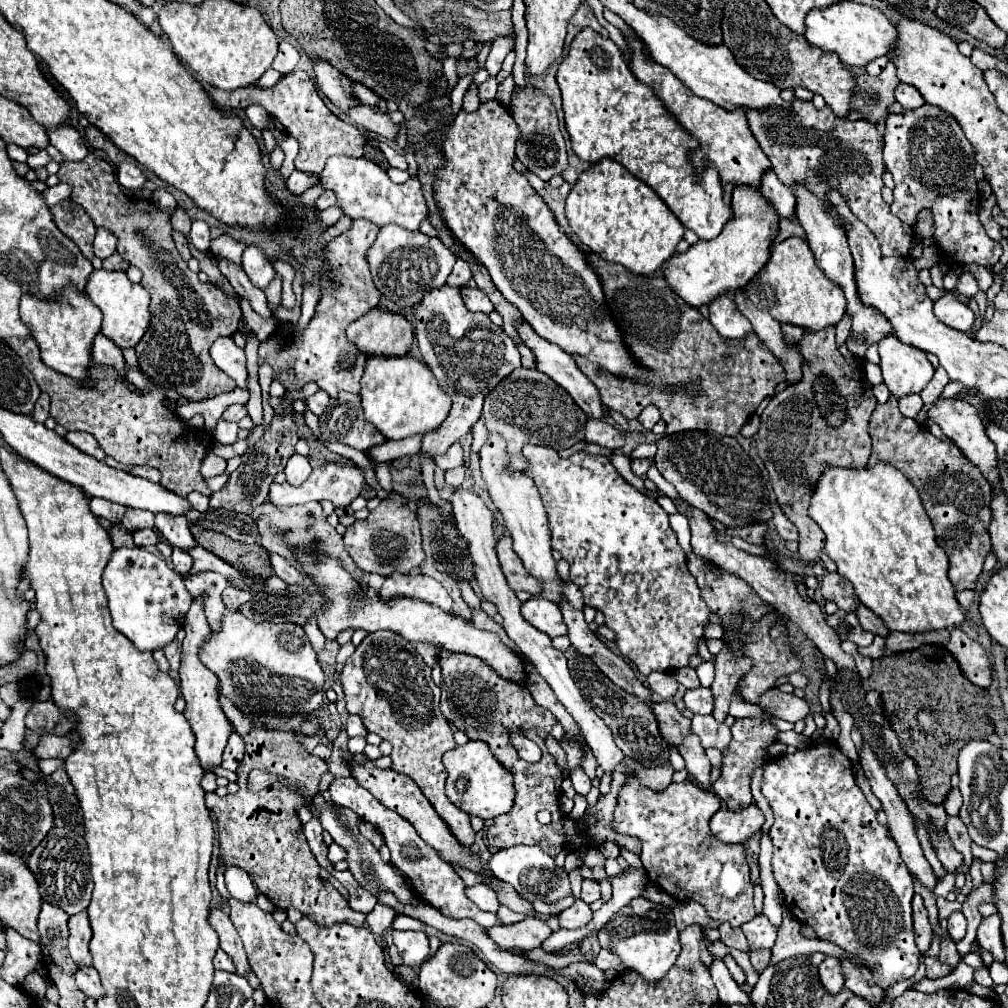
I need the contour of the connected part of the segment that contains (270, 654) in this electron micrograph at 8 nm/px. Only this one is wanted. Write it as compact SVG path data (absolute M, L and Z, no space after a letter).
M227 611L221 629L211 631L203 643L199 659L219 677L221 693L245 715L261 711L313 713L323 705L323 671L301 625L255 623L239 611Z

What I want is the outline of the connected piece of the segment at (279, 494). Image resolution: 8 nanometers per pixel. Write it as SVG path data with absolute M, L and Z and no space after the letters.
M325 463L317 469L313 469L309 479L299 487L291 487L289 483L281 483L281 485L273 483L271 491L269 491L269 501L275 505L299 505L299 503L307 503L307 501L329 499L335 507L347 507L347 505L351 505L353 499L359 497L359 493L363 491L363 485L365 485L365 475L359 465L355 465L355 463Z

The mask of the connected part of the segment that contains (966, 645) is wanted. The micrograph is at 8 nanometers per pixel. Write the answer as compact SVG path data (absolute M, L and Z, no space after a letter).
M953 629L947 651L951 651L951 655L955 655L959 669L971 683L975 683L977 687L983 687L983 689L991 687L993 665L987 657L985 649L977 641L969 639L961 629Z

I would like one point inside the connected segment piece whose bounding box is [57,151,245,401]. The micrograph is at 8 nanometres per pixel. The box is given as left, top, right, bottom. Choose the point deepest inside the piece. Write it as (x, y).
(187, 316)

